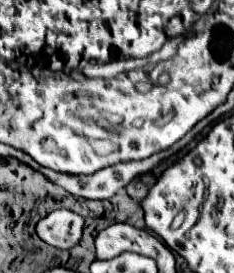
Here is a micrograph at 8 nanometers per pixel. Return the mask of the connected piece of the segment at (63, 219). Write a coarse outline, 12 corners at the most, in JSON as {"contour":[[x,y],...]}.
{"contour":[[53,210],[35,230],[45,244],[71,250],[83,218]]}

